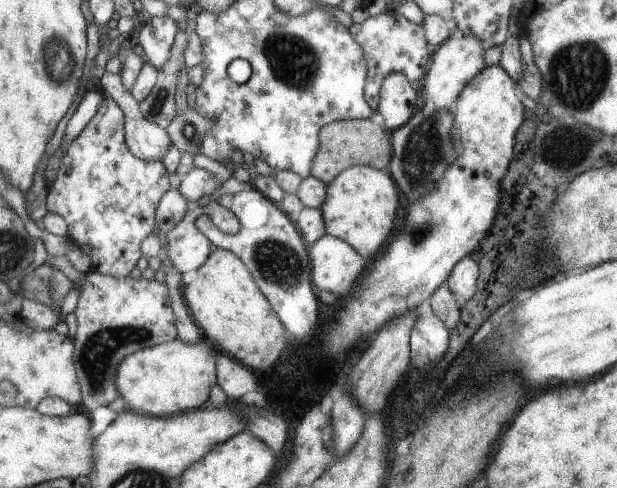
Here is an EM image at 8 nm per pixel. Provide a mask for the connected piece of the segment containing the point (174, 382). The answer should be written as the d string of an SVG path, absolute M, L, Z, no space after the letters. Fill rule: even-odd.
M177 338L140 349L122 359L114 375L114 385L118 397L125 400L125 409L150 417L170 417L203 406L216 383L216 359L206 343L205 338L196 345Z

